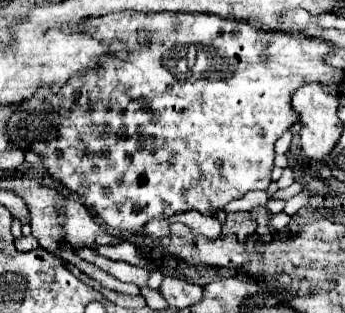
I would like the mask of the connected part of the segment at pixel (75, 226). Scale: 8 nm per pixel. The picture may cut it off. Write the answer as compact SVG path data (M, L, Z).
M59 195L59 211L65 215L63 229L65 229L65 239L73 247L97 247L97 245L109 245L109 243L119 243L117 237L109 235L89 213L85 205L79 201Z

